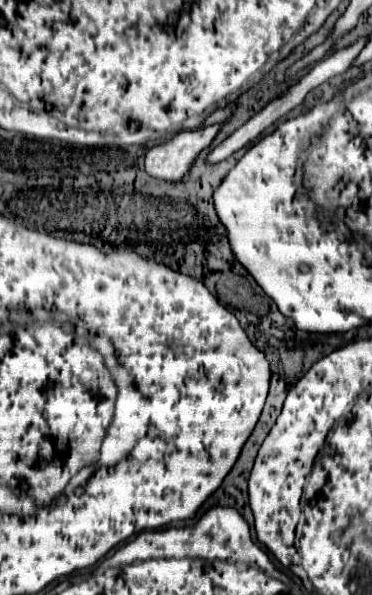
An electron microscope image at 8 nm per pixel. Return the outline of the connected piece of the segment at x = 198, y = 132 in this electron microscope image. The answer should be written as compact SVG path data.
M223 123L211 127L199 127L193 131L179 131L171 141L151 147L145 155L147 173L163 181L181 179L189 171L193 159L205 147L211 145L221 127Z

